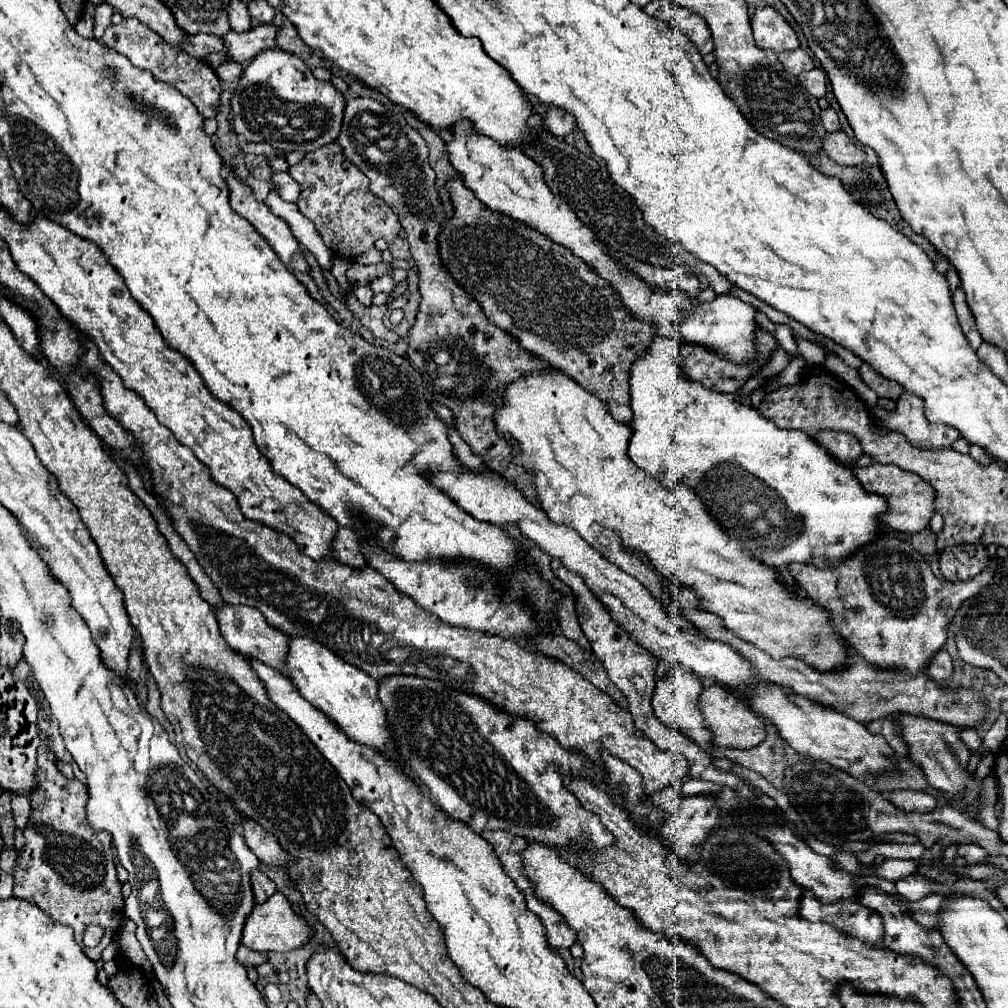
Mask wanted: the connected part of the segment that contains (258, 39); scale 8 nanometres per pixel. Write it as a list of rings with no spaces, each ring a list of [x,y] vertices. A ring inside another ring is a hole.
[[[257,25],[247,33],[229,31],[221,39],[227,47],[227,57],[243,65],[251,61],[259,51],[275,47],[275,25]]]

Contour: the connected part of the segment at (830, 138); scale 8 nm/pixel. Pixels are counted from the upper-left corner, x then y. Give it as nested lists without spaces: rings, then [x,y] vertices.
[[[843,131],[827,133],[823,139],[823,151],[839,165],[861,165],[865,161],[865,153]]]

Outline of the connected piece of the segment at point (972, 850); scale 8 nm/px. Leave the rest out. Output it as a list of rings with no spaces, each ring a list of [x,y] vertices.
[[[959,845],[957,849],[957,855],[965,857],[969,863],[979,863],[985,859],[985,851],[979,847],[979,845]]]

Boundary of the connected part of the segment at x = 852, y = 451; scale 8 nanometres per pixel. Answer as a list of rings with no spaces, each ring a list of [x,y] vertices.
[[[821,431],[817,435],[817,441],[823,449],[829,451],[831,457],[835,457],[841,465],[851,467],[855,461],[863,455],[863,449],[859,441],[849,435],[849,433],[839,433],[839,431]]]

